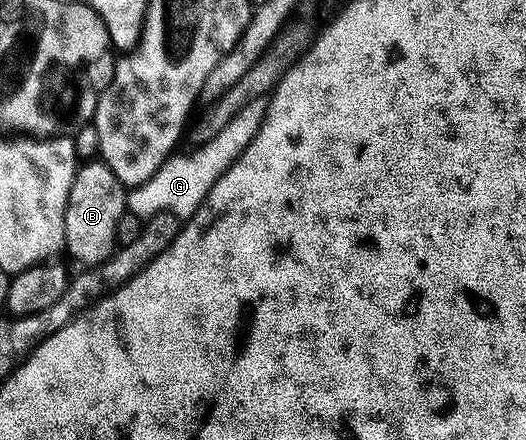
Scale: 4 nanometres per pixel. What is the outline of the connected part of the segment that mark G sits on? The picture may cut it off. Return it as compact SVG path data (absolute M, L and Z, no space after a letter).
M267 96L257 98L249 102L241 111L229 121L229 126L221 130L221 134L214 135L204 144L192 147L192 152L180 151L178 154L172 154L166 162L149 178L149 182L139 184L130 189L127 193L127 211L132 212L134 216L146 222L150 216L156 216L162 212L168 212L178 218L180 222L190 220L192 214L200 208L217 178L237 162L237 158L253 142L261 122L265 118L267 109Z

